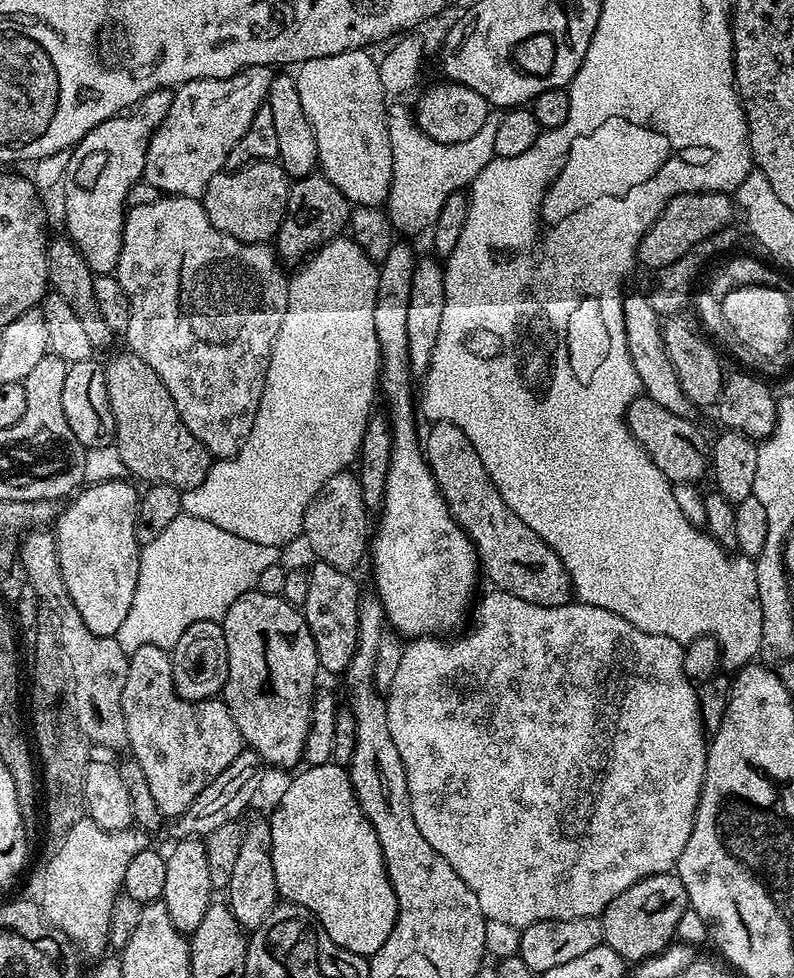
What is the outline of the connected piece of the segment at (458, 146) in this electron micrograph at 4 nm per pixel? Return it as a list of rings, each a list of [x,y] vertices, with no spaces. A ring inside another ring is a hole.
[[[389,103],[385,112],[391,150],[391,188],[386,201],[388,220],[399,235],[427,231],[436,223],[446,198],[471,185],[478,174],[495,159],[495,134],[504,112],[501,109],[491,109],[477,134],[463,142],[450,144],[434,142],[421,131],[409,105]]]

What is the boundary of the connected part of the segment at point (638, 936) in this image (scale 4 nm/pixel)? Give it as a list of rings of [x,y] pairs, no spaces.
[[[675,871],[642,878],[634,882],[630,890],[622,890],[622,894],[618,894],[618,898],[614,898],[614,902],[610,902],[610,906],[606,906],[599,917],[604,931],[604,943],[625,962],[639,962],[650,958],[673,943],[678,922],[689,906],[686,886],[682,886]]]

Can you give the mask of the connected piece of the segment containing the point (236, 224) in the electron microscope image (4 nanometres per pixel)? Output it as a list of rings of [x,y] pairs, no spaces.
[[[259,160],[244,168],[225,170],[210,178],[202,203],[210,222],[222,234],[238,238],[247,244],[271,241],[282,226],[286,214],[290,177],[276,160]]]

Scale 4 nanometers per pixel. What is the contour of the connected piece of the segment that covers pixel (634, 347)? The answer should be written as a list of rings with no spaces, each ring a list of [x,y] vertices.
[[[642,291],[627,293],[624,296],[624,325],[626,326],[626,350],[630,350],[630,362],[634,362],[634,370],[640,379],[641,389],[658,406],[670,410],[670,414],[691,417],[694,405],[682,390],[678,382],[678,374],[674,374],[674,362],[670,362],[670,354],[666,354],[664,330],[661,313],[648,301]]]

